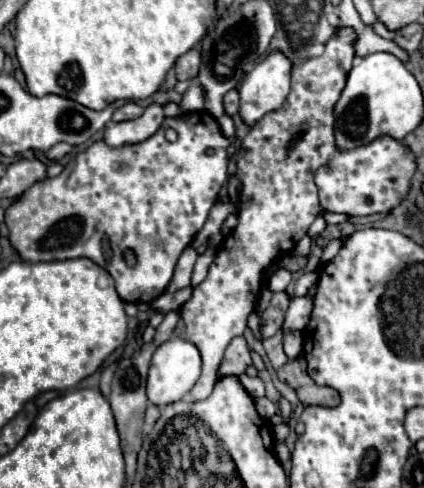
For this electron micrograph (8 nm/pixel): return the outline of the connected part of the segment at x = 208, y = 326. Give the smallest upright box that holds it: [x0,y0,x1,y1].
[180,28,356,400]

